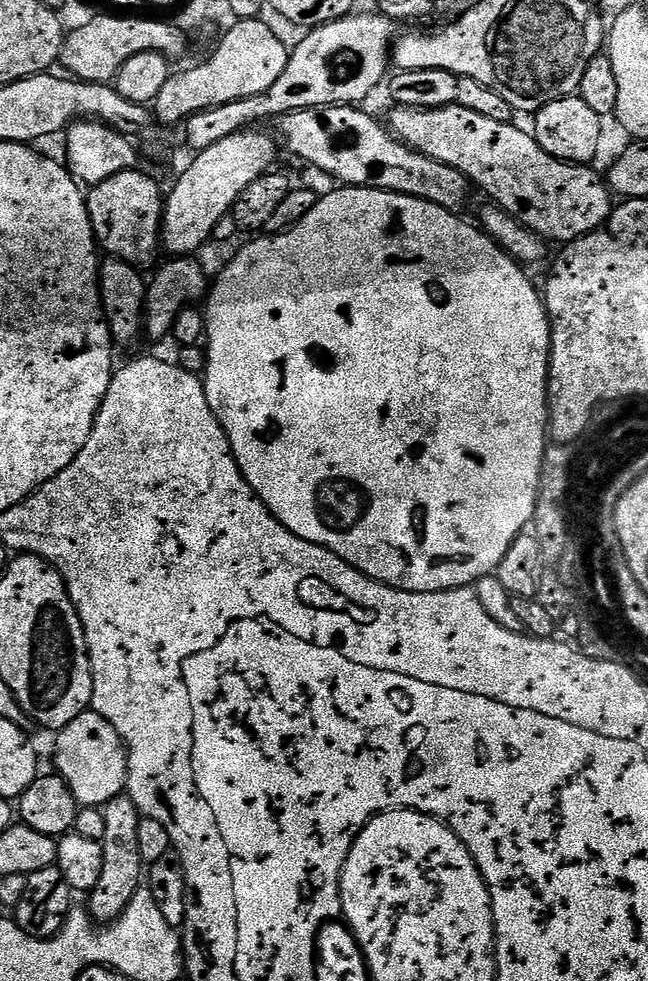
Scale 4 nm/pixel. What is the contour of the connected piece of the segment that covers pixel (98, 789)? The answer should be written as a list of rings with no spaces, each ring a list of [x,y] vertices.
[[[83,712],[74,722],[59,729],[56,736],[55,771],[70,786],[77,805],[103,806],[121,795],[128,782],[128,749],[124,740],[97,712]]]

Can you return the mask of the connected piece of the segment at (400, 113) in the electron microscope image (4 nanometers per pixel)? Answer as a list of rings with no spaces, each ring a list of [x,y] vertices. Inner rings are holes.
[[[456,103],[446,106],[445,108],[402,108],[399,106],[391,109],[392,117],[386,120],[387,127],[390,129],[393,136],[396,137],[400,143],[406,145],[407,148],[412,148],[415,152],[422,153],[426,158],[434,158],[438,162],[442,162],[446,166],[450,166],[454,170],[458,170],[462,175],[470,181],[473,185],[476,184],[489,196],[491,203],[502,209],[504,212],[510,213],[523,228],[529,228],[531,232],[536,233],[537,236],[543,238],[545,241],[553,242],[552,240],[560,240],[559,242],[571,242],[580,239],[581,236],[589,236],[591,232],[596,229],[604,227],[608,223],[608,217],[612,215],[614,207],[614,196],[610,191],[605,177],[600,176],[595,172],[595,167],[585,166],[583,164],[570,164],[566,160],[559,160],[550,154],[546,154],[546,150],[542,150],[542,146],[538,146],[535,136],[530,134],[522,134],[521,131],[516,130],[512,123],[494,122],[491,118],[482,118],[482,114],[474,114],[474,110],[466,110]]]

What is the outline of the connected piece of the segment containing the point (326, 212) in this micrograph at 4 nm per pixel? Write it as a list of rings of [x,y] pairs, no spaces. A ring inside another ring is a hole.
[[[337,187],[337,192],[329,196],[321,195],[314,210],[306,218],[298,221],[293,228],[279,234],[264,234],[253,244],[248,244],[228,265],[220,277],[215,277],[207,297],[206,305],[206,351],[208,361],[204,367],[203,382],[206,390],[206,402],[214,410],[214,418],[222,426],[230,442],[232,456],[238,462],[240,472],[254,490],[254,494],[268,508],[270,515],[290,534],[306,542],[314,542],[342,558],[351,568],[377,580],[380,584],[389,584],[391,588],[401,588],[407,592],[441,592],[451,588],[467,588],[475,585],[483,576],[491,576],[496,567],[506,558],[506,550],[532,524],[532,515],[536,513],[536,499],[540,489],[540,471],[546,451],[548,434],[548,363],[552,353],[552,324],[548,320],[548,311],[544,308],[544,297],[539,287],[532,285],[525,269],[517,264],[508,253],[498,247],[475,223],[467,224],[459,220],[455,211],[431,204],[418,196],[403,196],[397,192],[383,192],[377,188]]]

